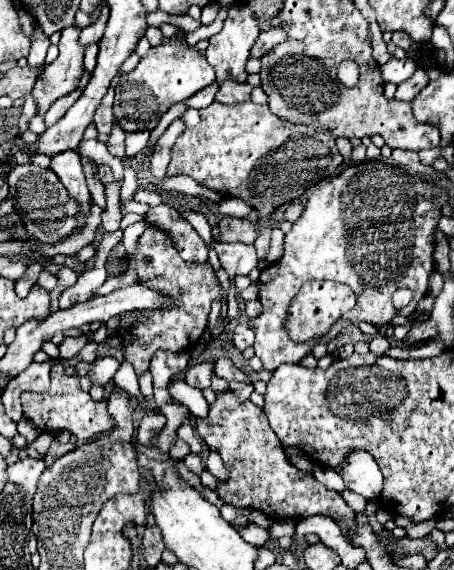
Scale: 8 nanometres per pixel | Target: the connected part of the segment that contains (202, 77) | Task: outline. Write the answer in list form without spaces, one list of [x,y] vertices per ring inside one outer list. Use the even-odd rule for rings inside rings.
[[[183,37],[165,39],[161,45],[151,47],[137,67],[121,77],[115,87],[113,115],[123,127],[123,131],[151,131],[157,127],[163,113],[177,101],[193,97],[197,91],[205,89],[215,81],[215,71],[207,63],[205,53],[191,47]]]

